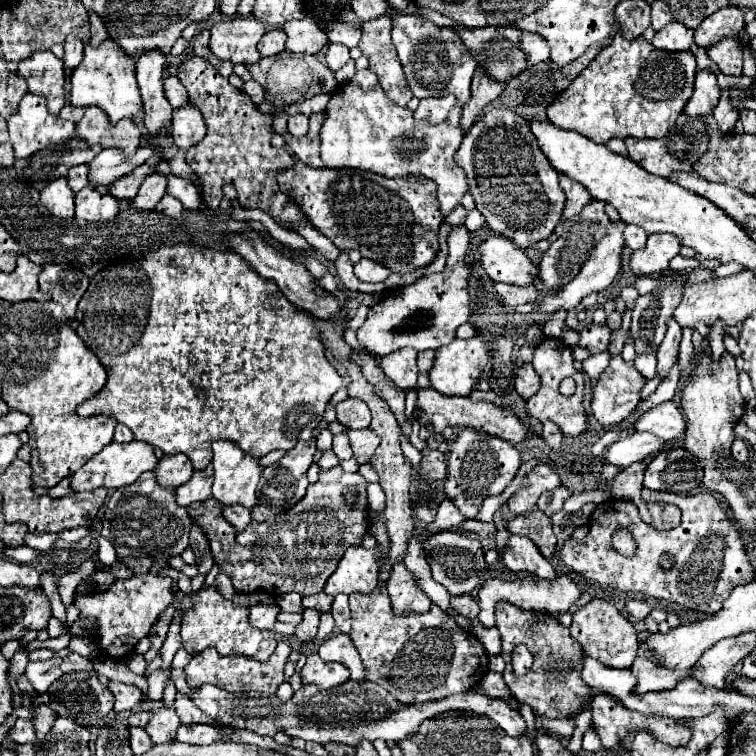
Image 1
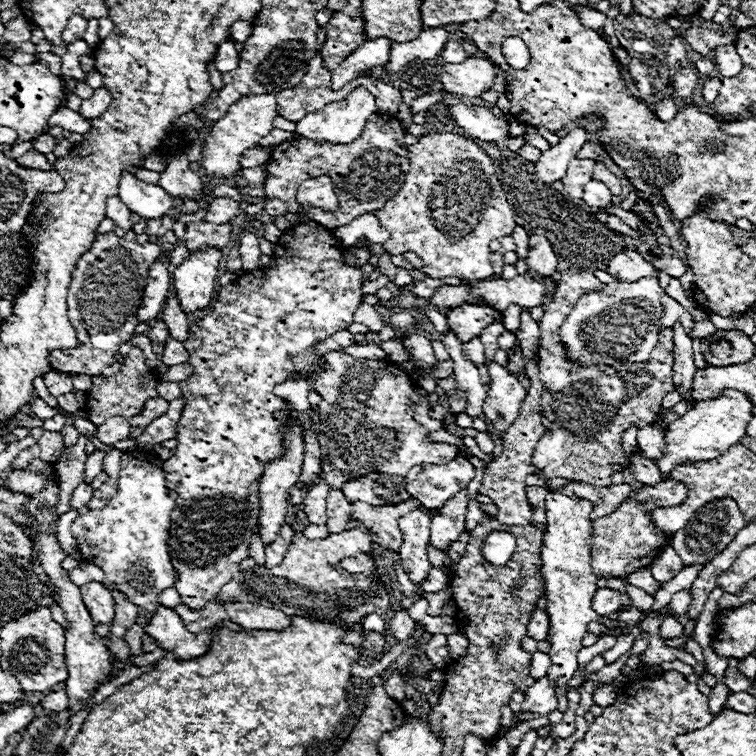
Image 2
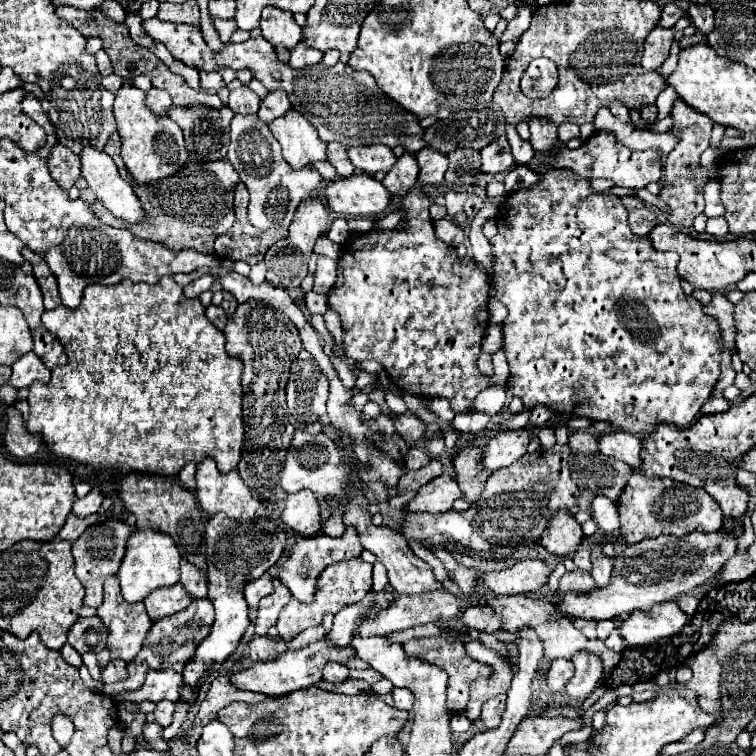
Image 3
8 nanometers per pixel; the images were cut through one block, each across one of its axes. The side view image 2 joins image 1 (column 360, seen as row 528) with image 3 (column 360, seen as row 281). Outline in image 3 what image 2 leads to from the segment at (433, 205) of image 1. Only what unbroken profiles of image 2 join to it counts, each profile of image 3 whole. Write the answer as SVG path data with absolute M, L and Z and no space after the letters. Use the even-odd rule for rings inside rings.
M410 190L400 206L406 210L406 220L408 224L404 226L402 232L398 230L370 230L368 234L362 234L362 236L356 236L352 240L348 240L346 244L342 244L342 256L340 256L340 266L344 268L344 284L340 288L336 288L330 298L328 298L328 304L340 314L340 320L342 320L342 328L344 328L344 350L346 354L352 358L352 360L376 360L384 366L384 370L390 374L392 382L402 390L414 394L414 396L422 396L422 398L446 398L454 410L454 414L468 414L470 412L470 406L474 402L474 398L478 396L480 390L484 390L488 384L490 384L490 378L484 376L478 366L476 366L476 360L478 360L478 354L482 350L482 336L484 336L484 330L488 326L488 274L486 270L478 268L474 260L470 260L468 256L464 260L460 260L456 256L456 248L444 244L442 240L436 238L434 234L434 226L432 226L432 218L428 214L428 206L430 206L430 198L422 192L422 190Z

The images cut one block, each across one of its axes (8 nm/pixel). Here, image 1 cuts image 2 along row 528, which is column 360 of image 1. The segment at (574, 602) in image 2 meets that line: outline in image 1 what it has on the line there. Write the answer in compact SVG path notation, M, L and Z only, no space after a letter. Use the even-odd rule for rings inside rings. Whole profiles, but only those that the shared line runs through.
M352 546L346 550L336 572L328 578L324 592L336 596L340 592L370 594L378 584L378 552L364 546Z

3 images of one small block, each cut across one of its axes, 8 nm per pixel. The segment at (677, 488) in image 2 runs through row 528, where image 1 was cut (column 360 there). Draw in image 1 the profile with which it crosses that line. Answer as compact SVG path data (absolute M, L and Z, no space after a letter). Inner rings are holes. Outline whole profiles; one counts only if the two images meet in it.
M386 584L376 588L372 594L350 594L350 610L352 610L352 630L350 638L360 654L360 660L366 670L366 678L370 682L378 682L388 686L388 682L400 686L402 690L416 692L418 702L440 700L458 692L472 690L488 670L488 656L478 638L458 626L444 610L436 604L426 614L410 614L410 616L394 616L392 604L388 600Z

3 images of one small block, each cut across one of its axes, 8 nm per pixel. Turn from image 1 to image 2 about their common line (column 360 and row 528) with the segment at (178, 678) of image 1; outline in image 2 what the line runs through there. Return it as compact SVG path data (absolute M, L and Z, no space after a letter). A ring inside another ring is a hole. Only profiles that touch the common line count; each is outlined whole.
M718 498L718 500L712 500L712 502L704 504L702 508L698 508L692 514L692 520L688 520L688 524L680 532L674 534L670 546L682 558L684 566L704 564L704 562L710 562L718 552L722 552L734 540L736 532L740 528L744 528L744 524L746 524L744 514L740 512L736 502L732 498Z

